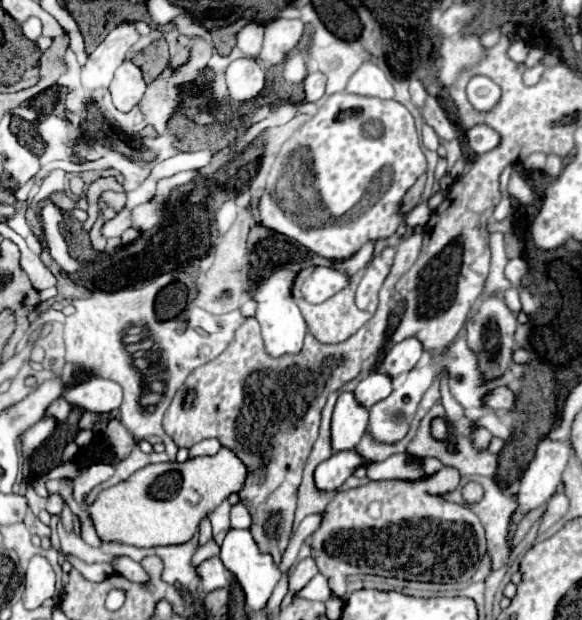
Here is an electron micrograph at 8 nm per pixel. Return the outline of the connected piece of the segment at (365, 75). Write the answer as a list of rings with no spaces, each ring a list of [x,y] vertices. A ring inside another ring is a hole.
[[[364,63],[348,81],[348,93],[364,95],[364,97],[378,97],[378,99],[392,99],[394,87],[386,79],[386,75],[374,63]]]

